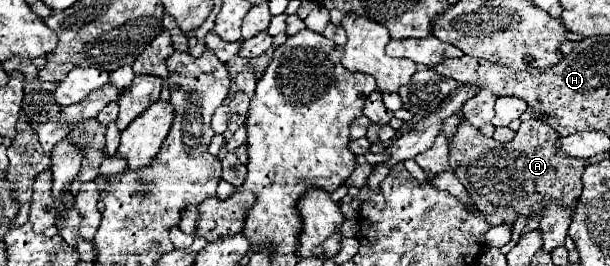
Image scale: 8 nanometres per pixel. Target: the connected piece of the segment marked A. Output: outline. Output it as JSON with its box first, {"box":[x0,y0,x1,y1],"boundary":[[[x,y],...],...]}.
{"box":[449,119,587,225],"boundary":[[[539,119],[521,123],[517,137],[509,143],[499,143],[493,137],[485,137],[471,123],[463,121],[449,143],[449,165],[457,179],[465,185],[469,197],[477,209],[487,215],[487,223],[515,225],[519,217],[529,219],[535,205],[545,211],[551,203],[561,207],[573,207],[583,191],[581,175],[587,165],[585,159],[559,155],[555,143],[561,135]]]}

